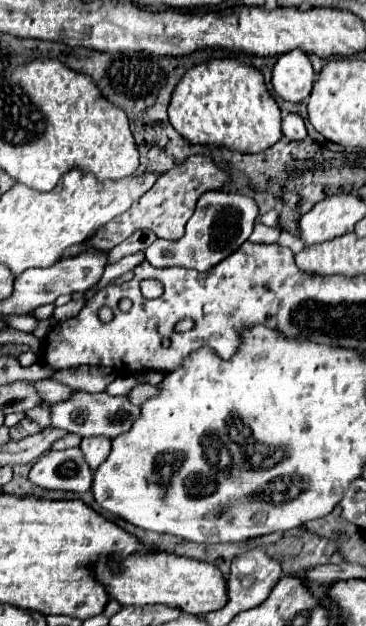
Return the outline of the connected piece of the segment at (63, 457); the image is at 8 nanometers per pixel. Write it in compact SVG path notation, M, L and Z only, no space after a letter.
M78 447L48 451L32 465L28 479L48 491L86 493L92 487L92 471Z

